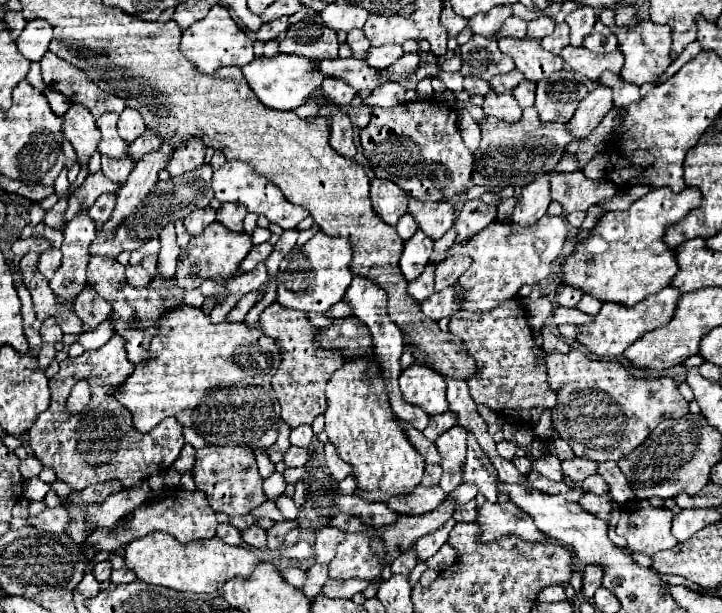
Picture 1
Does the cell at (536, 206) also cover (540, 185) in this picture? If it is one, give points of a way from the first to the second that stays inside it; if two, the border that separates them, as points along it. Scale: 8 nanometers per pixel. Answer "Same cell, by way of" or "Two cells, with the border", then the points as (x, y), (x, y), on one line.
Same cell, by way of (540, 196)

